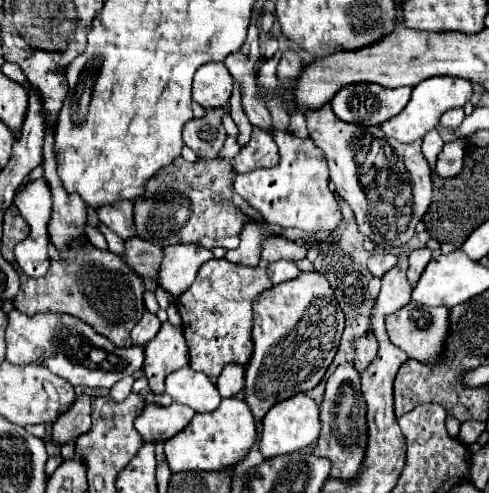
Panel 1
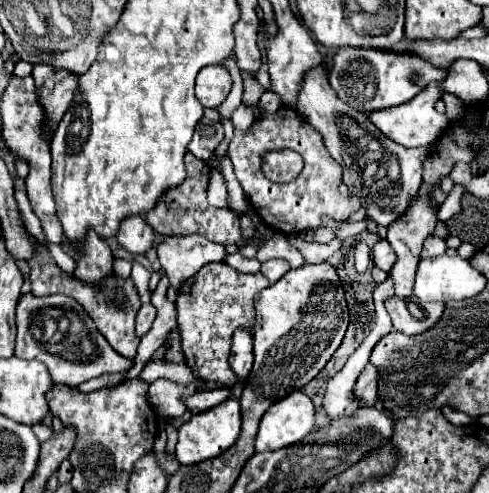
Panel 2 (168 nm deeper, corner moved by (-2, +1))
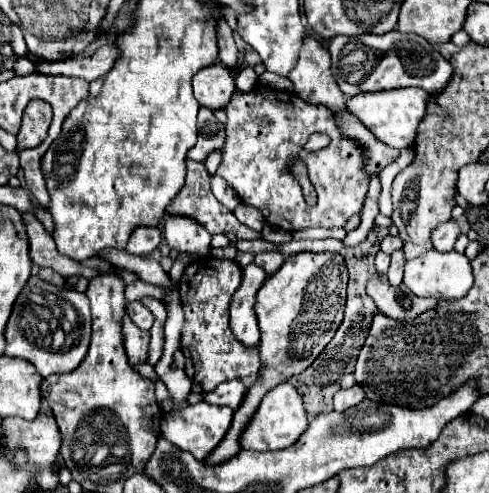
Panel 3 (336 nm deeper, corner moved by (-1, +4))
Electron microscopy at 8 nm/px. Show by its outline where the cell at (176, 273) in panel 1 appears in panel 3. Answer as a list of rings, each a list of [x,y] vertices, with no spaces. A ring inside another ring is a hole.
[[[167,215],[163,237],[171,247],[193,255],[193,259],[211,253],[211,233],[201,223],[195,223],[195,219],[187,219],[185,215]]]

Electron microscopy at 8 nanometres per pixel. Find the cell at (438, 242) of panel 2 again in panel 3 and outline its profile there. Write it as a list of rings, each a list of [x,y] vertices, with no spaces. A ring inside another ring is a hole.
[[[451,219],[447,223],[441,223],[433,231],[433,235],[431,235],[433,249],[437,249],[437,251],[451,251],[459,235],[461,235],[461,229],[459,229],[459,225],[457,225],[455,219]]]

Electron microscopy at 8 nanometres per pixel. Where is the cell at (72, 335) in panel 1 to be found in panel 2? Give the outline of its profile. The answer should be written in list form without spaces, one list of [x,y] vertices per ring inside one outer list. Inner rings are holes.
[[[30,292],[20,298],[20,306],[16,308],[16,326],[18,326],[18,338],[16,338],[16,352],[14,356],[24,358],[24,360],[40,360],[42,364],[48,366],[52,380],[58,384],[66,386],[78,386],[80,382],[98,378],[102,374],[124,374],[134,366],[132,358],[120,356],[108,342],[106,338],[96,330],[96,324],[92,318],[86,314],[86,310],[74,302],[68,296],[54,294],[54,296],[44,296],[36,298]]]

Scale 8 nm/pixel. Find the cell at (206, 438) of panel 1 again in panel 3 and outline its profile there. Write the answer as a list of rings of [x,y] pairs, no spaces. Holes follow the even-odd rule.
[[[201,401],[195,405],[183,407],[183,411],[167,413],[161,423],[161,435],[163,435],[163,439],[167,439],[175,447],[179,447],[181,451],[187,451],[195,459],[203,461],[203,459],[207,459],[207,455],[211,455],[211,451],[225,437],[227,429],[231,427],[231,419],[233,419],[233,411],[229,407],[219,407],[219,405],[211,405],[211,403]]]

